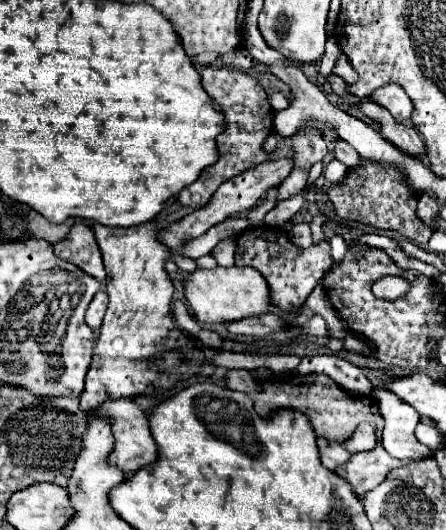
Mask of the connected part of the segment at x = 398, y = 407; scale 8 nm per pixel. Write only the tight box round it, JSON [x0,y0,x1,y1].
[371,385,429,461]

